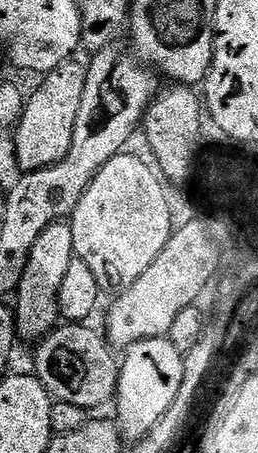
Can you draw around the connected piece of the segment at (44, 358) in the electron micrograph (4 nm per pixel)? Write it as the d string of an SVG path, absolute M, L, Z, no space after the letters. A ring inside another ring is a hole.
M79 323L58 326L47 335L37 351L35 374L58 403L86 409L112 404L117 393L119 359L112 355L106 336Z

